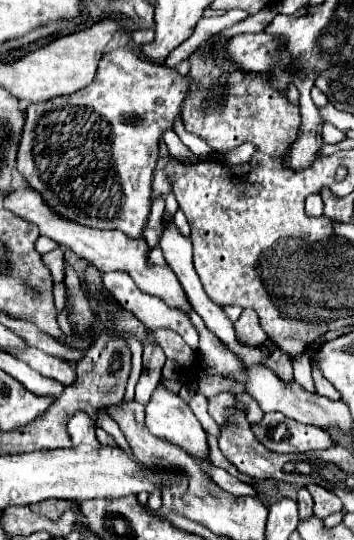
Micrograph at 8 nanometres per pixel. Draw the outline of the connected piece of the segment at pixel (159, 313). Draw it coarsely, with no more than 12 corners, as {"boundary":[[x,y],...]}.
{"boundary":[[113,270],[103,284],[147,328],[175,330],[197,350],[199,334],[185,312],[141,292]]}

